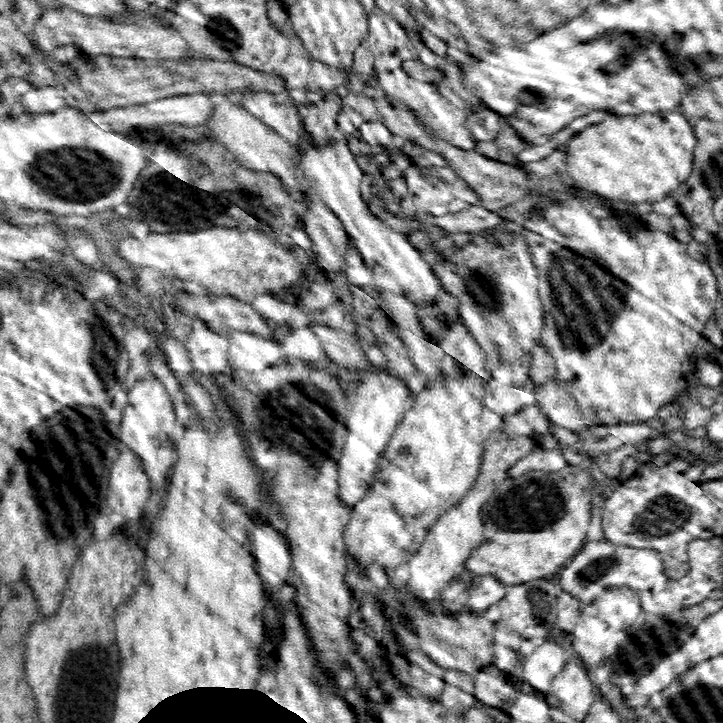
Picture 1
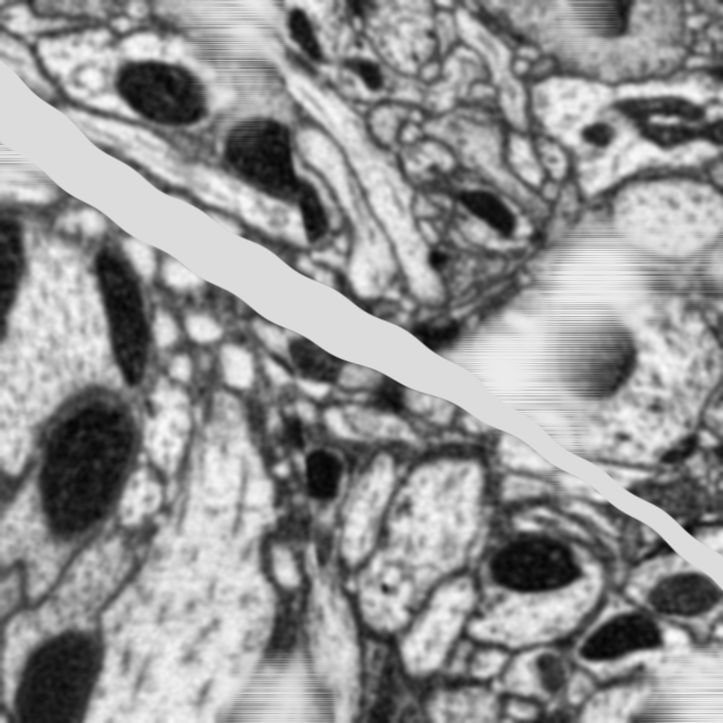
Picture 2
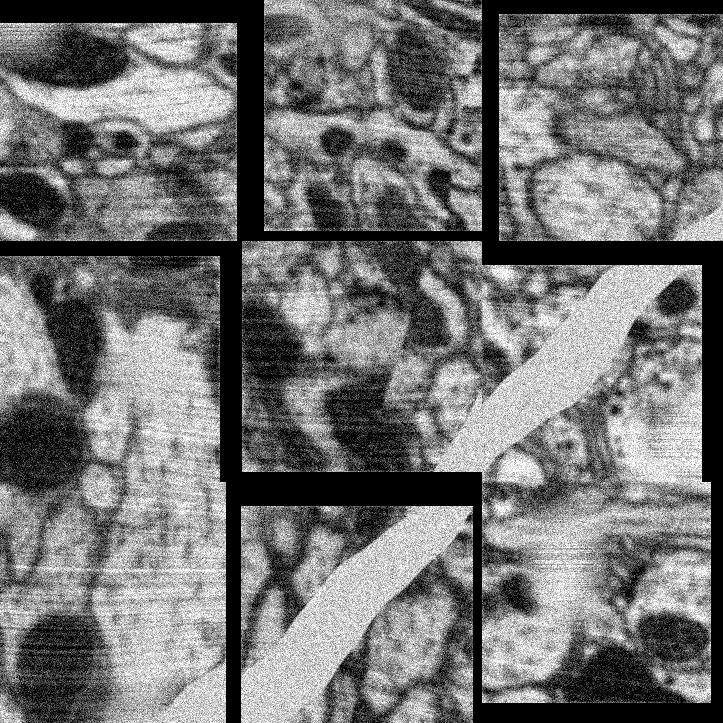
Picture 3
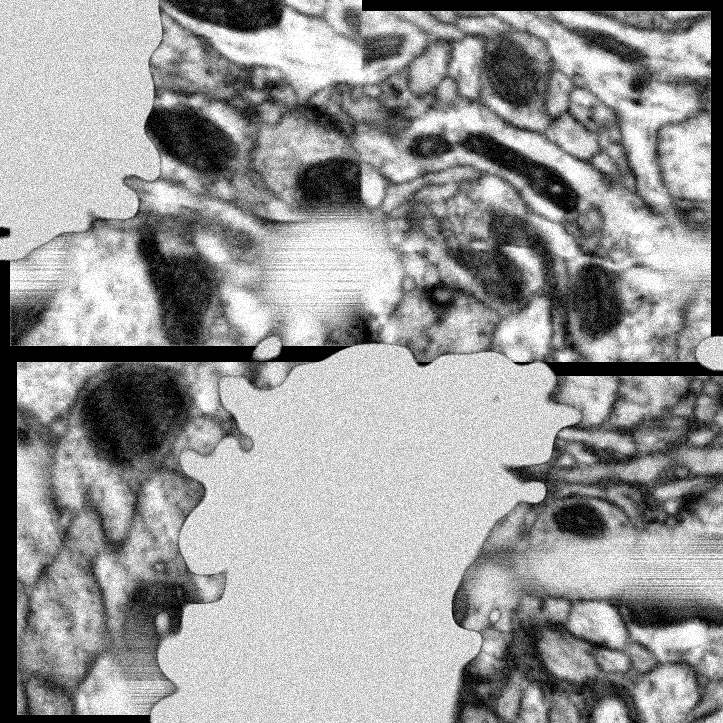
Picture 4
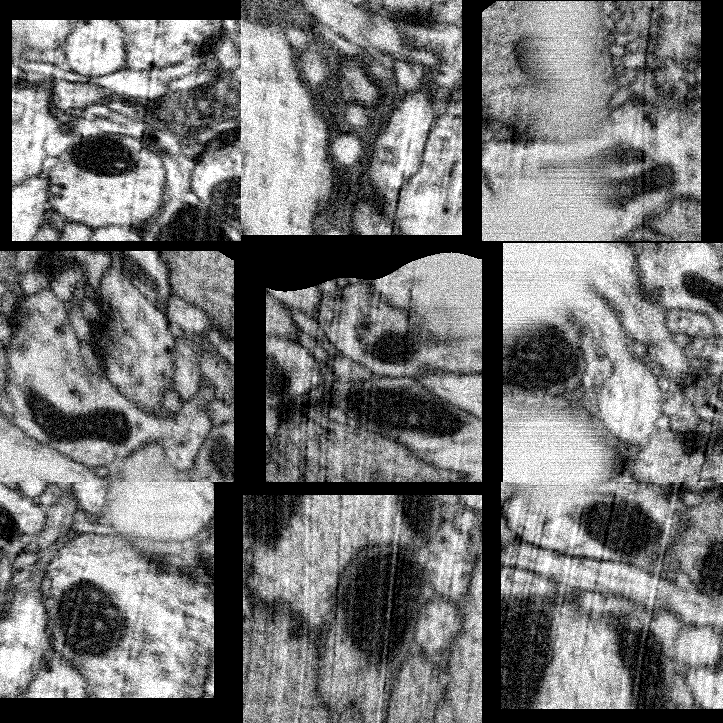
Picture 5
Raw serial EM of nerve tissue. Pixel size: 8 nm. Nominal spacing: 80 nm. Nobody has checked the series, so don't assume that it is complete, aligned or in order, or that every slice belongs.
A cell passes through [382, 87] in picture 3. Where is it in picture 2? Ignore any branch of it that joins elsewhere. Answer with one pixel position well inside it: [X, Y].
[310, 17]

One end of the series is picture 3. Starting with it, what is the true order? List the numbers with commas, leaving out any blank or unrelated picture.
3, 4, 5, 2, 1

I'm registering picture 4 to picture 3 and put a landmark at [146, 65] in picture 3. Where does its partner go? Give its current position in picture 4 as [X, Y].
[294, 18]

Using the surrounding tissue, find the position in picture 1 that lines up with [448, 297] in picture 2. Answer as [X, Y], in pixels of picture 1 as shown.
[423, 270]

